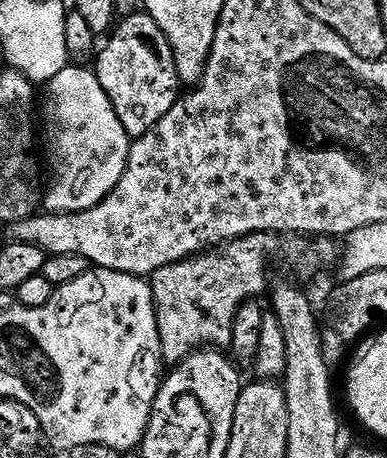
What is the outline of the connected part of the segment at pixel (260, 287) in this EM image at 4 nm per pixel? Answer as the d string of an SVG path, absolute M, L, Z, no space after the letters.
M258 233L244 235L241 239L230 239L219 247L191 255L189 258L163 265L151 277L153 300L157 306L157 324L161 338L161 357L166 364L180 365L185 358L192 355L195 349L225 349L232 341L232 323L235 321L236 311L249 300L256 300L270 286L269 262L273 254L280 249L281 243L276 234Z

